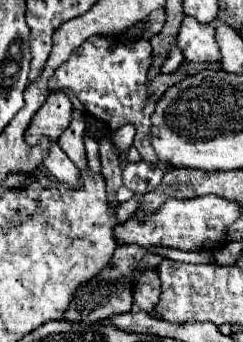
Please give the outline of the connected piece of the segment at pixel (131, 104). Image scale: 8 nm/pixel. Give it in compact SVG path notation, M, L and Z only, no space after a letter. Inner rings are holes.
M92 37L86 40L70 59L60 67L48 82L48 88L70 89L88 113L106 121L112 129L132 123L136 127L136 149L142 159L162 165L150 145L150 115L156 99L178 81L184 70L172 74L160 73L153 80L148 79L150 69L150 43L118 43L106 37ZM152 95L150 101L146 97Z

